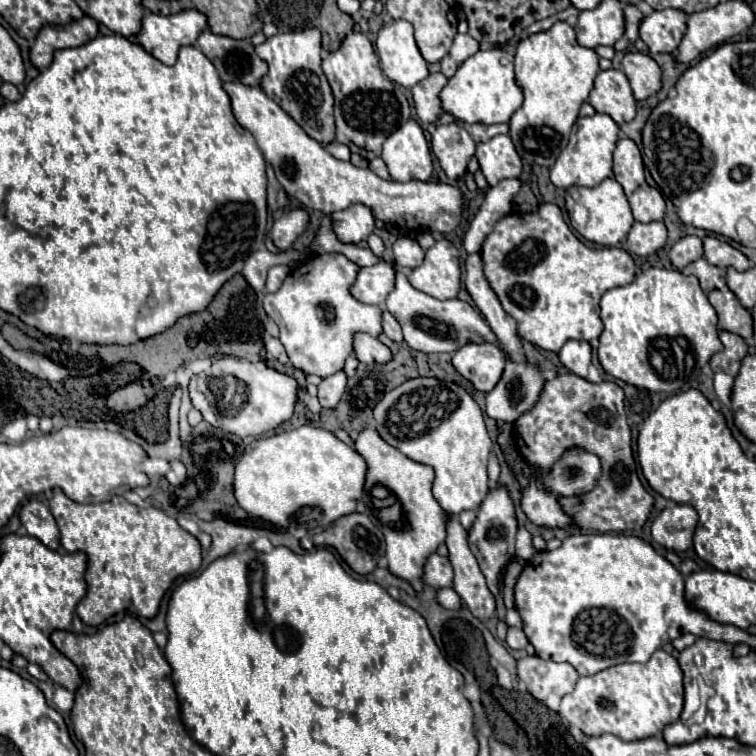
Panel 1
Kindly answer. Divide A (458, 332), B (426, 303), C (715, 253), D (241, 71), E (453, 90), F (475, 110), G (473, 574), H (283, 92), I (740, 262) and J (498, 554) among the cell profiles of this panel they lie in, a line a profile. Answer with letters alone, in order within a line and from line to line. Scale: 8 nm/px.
A B
C I
D
E F
G
H
J

